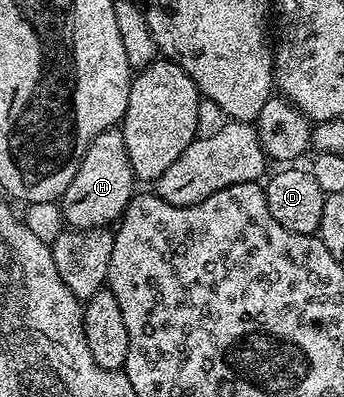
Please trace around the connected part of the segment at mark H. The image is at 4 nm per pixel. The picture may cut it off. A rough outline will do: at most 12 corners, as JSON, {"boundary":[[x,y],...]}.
{"boundary":[[121,130],[88,145],[61,197],[65,226],[117,224],[136,194]]}

